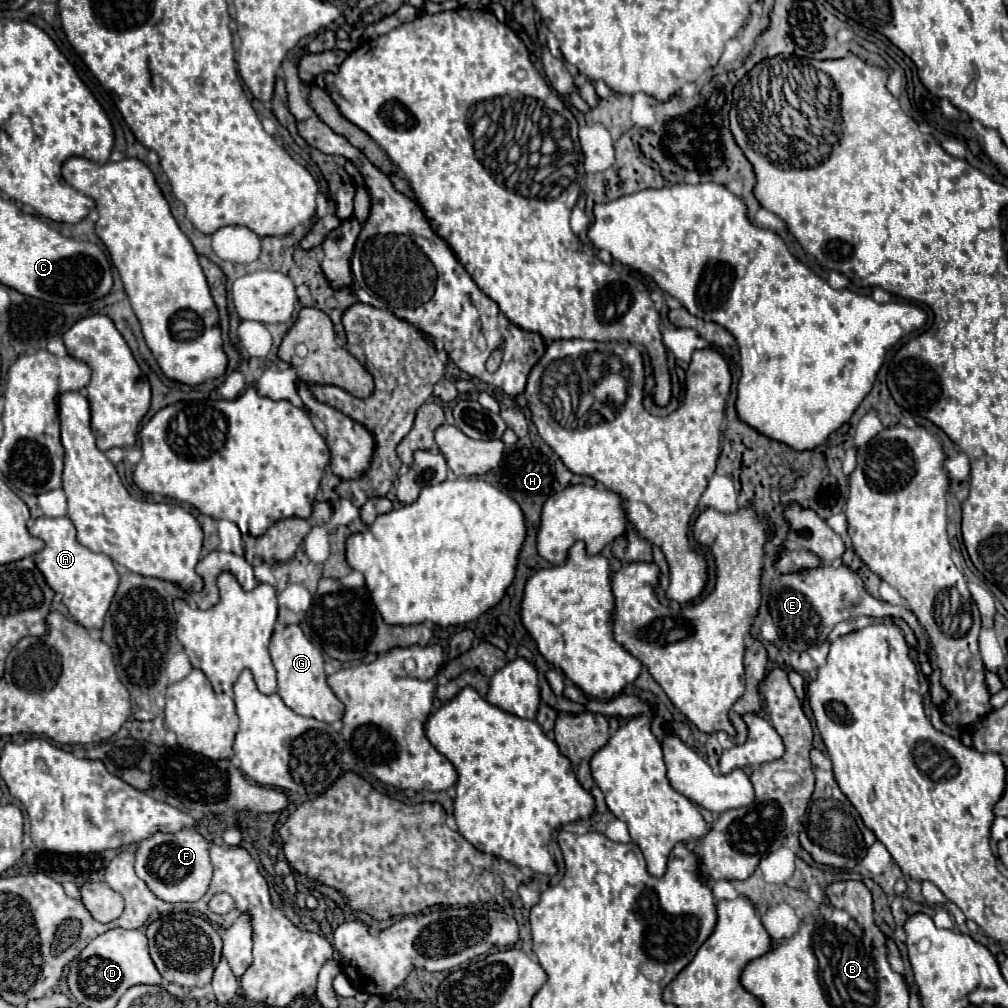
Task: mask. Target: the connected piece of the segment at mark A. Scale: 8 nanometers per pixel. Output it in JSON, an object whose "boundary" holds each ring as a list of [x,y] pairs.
{"boundary":[[[40,516],[30,526],[30,534],[46,542],[44,550],[40,550],[34,556],[34,562],[38,564],[40,572],[46,576],[50,588],[62,594],[62,602],[70,610],[72,618],[84,628],[102,628],[104,616],[110,608],[110,602],[116,594],[118,580],[120,580],[114,562],[106,554],[96,554],[86,546],[82,546],[76,540],[76,528],[68,516],[62,518]]]}

